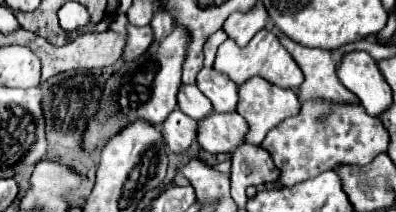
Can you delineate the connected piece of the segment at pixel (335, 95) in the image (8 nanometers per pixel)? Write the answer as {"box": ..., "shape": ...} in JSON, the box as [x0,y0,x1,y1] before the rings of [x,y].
{"box":[280,33,358,105],"shape":[[[280,33],[282,45],[290,51],[294,61],[304,73],[304,83],[298,87],[300,103],[310,99],[322,99],[330,103],[356,105],[358,99],[336,79],[336,61],[330,51],[304,47]]]}

